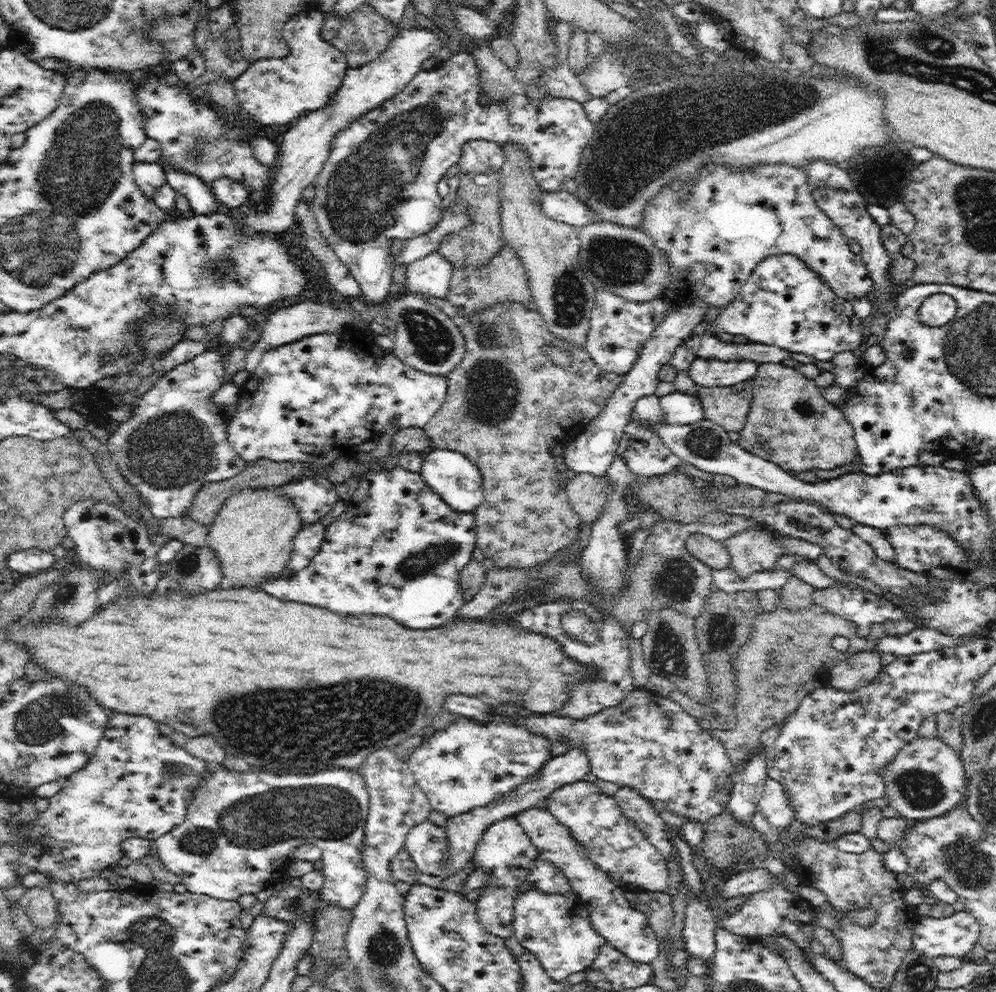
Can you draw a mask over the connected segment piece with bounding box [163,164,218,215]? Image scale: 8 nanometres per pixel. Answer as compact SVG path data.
M164 164L166 182L176 190L183 194L191 206L191 213L208 215L212 212L216 213L216 204L218 200L216 195L212 193L211 185L206 184L198 175L190 174L176 167Z

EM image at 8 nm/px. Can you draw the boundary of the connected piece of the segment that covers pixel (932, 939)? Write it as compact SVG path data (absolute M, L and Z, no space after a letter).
M964 910L950 911L944 918L920 918L914 928L913 948L920 954L968 958L978 942L979 923Z

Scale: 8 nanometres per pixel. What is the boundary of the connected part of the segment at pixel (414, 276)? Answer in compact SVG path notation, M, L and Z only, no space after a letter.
M438 253L424 256L407 266L405 290L436 299L445 298L450 288L453 264Z

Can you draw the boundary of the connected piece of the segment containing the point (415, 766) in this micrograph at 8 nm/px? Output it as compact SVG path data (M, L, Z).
M456 718L456 722L451 723L444 730L436 731L431 737L424 737L421 745L414 748L406 760L416 779L417 786L420 786L426 793L432 810L443 812L446 816L456 816L471 811L476 807L488 806L488 804L494 802L494 800L507 795L508 792L514 790L517 786L520 786L520 784L525 783L530 777L533 777L540 768L553 757L551 753L552 742L539 734L530 732L527 728L524 728L518 720L516 720L516 722L506 722L506 720L494 720L494 718L492 718L492 722L482 722L482 724L462 724L462 722L470 722L470 720L461 721Z

